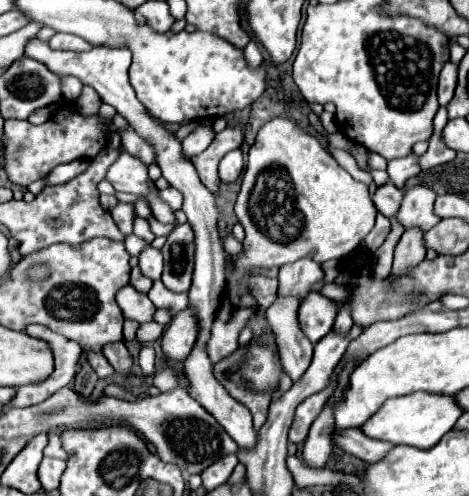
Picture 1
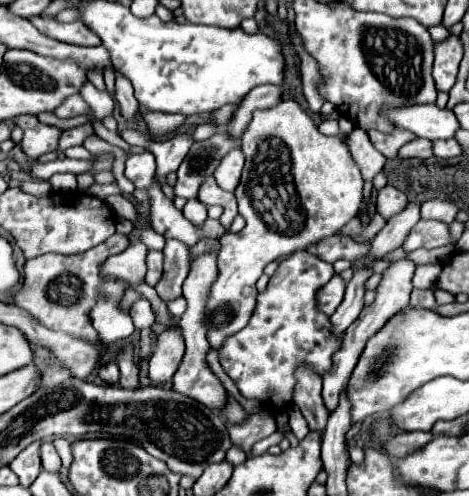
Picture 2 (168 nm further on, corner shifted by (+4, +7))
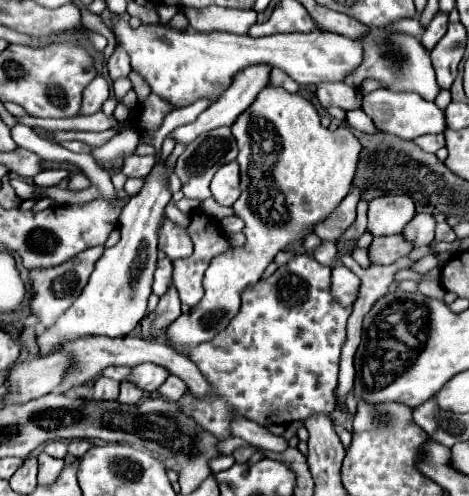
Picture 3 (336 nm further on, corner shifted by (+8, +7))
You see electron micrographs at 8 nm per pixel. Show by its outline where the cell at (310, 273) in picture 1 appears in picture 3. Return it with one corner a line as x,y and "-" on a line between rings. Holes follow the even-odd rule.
296,255
286,265
278,267
274,275
260,279
242,295
242,309
232,323
216,335
216,339
202,343
190,351
190,359
198,365
210,385
216,389
216,397
196,399
192,393
184,395
182,411
196,419
196,423
210,431
214,437
230,437
232,413
240,413
262,427
288,425
306,419
314,413
330,413
336,407
338,385
338,361
340,349
346,341
346,321
352,311
342,307
330,295
330,267
320,265
310,255

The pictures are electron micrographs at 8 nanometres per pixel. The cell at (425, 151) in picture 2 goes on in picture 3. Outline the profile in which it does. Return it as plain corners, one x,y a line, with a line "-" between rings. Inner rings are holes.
422,135
414,139
416,145
420,145
420,149
428,151
428,153
436,153
440,147
444,147
444,135

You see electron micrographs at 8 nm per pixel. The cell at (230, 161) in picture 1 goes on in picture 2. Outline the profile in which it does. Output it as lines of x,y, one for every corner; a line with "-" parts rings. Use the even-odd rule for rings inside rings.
234,149
232,153
228,153
228,155
220,161
220,165
218,165
216,173
214,173
216,183
218,183
224,191
234,191
236,185
238,185
238,181
240,181
242,167
244,167
244,155
242,155
240,149

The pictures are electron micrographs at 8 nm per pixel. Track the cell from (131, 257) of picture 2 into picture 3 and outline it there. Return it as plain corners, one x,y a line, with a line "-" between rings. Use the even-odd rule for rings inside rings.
158,157
156,165
152,167
152,171
148,173
148,177
144,179
144,187
140,193
136,195
128,195
128,193
118,193
120,199
128,199
126,205
122,207
122,213
120,213
120,233
122,233
122,239
112,247
112,249
106,249
104,255
96,261
94,265
94,271
88,279
88,285
82,289
78,301
52,325
48,327
36,341
38,341
38,347
40,347
40,355
50,355
54,351
54,347
58,347
60,343
66,343
66,341
72,341
76,337
82,337
82,335
106,335
106,337
126,337
136,325
138,321
146,315
146,303
148,303
148,297
152,293
152,273
156,269
156,253
158,253
158,227
160,227
160,221
164,219
164,207
168,205
172,193
168,191
168,163
166,159

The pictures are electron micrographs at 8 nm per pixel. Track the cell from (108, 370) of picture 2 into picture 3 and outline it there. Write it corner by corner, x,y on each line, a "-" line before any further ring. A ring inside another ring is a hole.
98,377
94,381
94,399
118,399
118,381
108,377

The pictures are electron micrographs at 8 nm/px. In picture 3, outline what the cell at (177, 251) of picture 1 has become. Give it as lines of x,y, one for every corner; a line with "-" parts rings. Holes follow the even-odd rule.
170,285
168,293
164,293
164,297
160,297
158,307
150,315
146,315
142,319
142,333
144,333
144,337
150,337
152,329
168,327
178,317
180,317
180,299
178,299
176,287

